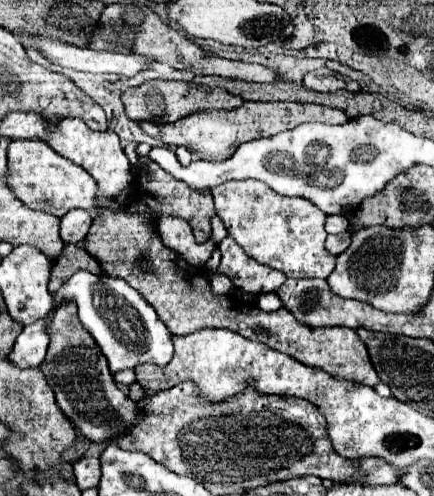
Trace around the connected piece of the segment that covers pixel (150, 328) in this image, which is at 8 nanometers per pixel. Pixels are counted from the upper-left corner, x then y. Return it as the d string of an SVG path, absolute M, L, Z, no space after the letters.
M78 271L54 295L54 307L68 301L76 301L80 321L100 345L112 373L134 369L142 363L152 363L156 367L164 367L170 363L174 347L168 327L158 319L156 311L144 301L144 297L136 289L126 285L126 281L106 275L94 277L92 273Z

